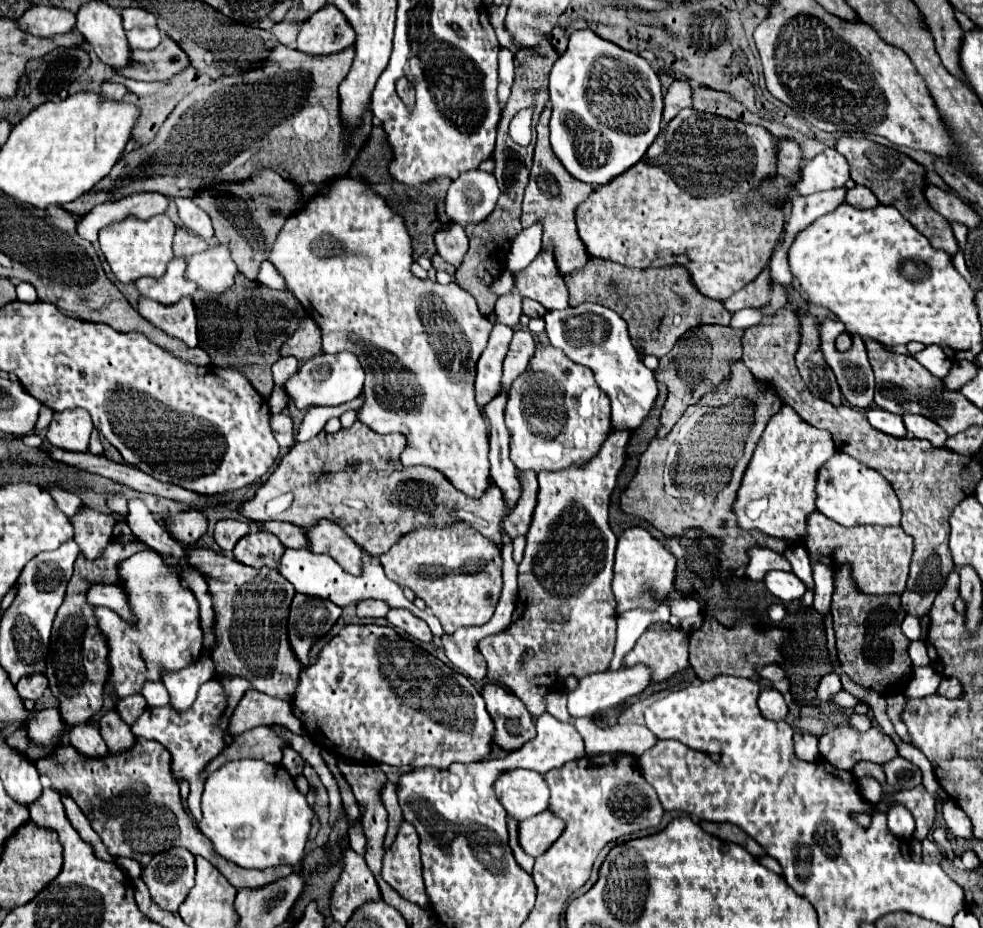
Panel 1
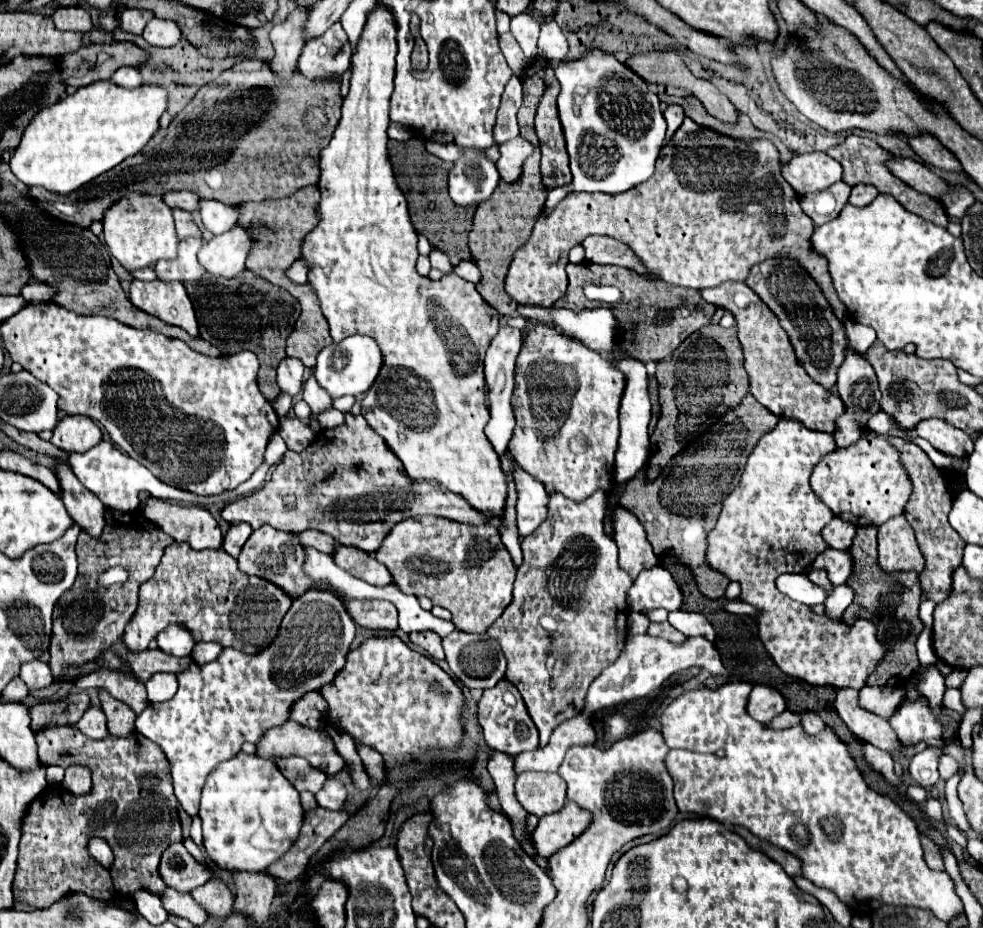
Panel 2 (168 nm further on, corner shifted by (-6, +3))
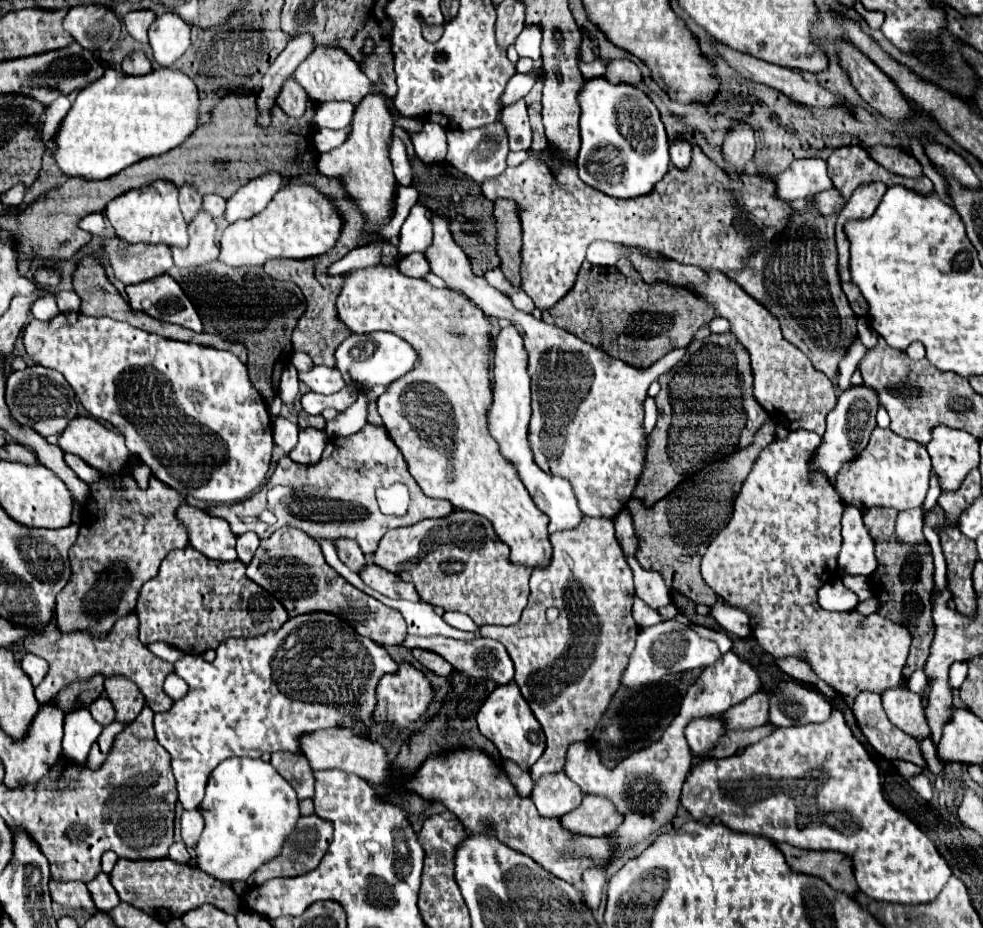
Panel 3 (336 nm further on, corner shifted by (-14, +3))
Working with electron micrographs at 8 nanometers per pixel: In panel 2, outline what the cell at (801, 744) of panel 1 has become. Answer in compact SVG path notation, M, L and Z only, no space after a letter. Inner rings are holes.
M802 714L802 728L810 734L816 736L816 732L822 732L824 722L816 714Z

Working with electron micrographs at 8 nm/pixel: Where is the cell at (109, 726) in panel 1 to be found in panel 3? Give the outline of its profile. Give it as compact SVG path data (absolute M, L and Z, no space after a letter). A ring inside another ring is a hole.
M110 676L104 680L104 692L112 700L116 708L116 720L118 722L132 722L140 710L144 708L144 696L138 690L138 686L122 676Z

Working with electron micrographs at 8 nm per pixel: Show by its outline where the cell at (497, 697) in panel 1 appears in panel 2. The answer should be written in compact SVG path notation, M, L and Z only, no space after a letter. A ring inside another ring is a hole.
M504 678L494 688L484 690L482 698L478 700L478 720L484 730L484 738L492 750L516 756L524 750L534 750L540 744L538 730L534 728L534 722L526 712L526 704L522 704L520 692Z

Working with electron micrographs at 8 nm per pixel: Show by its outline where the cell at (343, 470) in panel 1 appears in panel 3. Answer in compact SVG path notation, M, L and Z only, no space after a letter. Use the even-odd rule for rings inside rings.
M366 424L360 432L346 436L346 438L330 438L324 450L324 456L318 464L314 466L304 466L304 464L296 464L292 462L288 456L280 458L276 464L274 474L268 478L268 482L262 486L260 492L256 492L252 498L238 502L238 504L224 504L224 506L208 506L206 512L210 512L210 516L218 516L224 518L230 524L230 530L234 532L234 536L246 534L246 532L254 532L260 538L268 538L272 532L276 532L278 528L284 526L292 526L298 528L302 532L306 532L308 536L312 536L314 540L320 538L328 538L328 540L338 540L338 538L352 538L360 544L364 554L372 554L378 546L378 542L382 540L382 536L398 526L410 526L416 524L424 518L442 518L448 516L452 512L452 506L446 500L436 500L436 498L426 498L424 492L418 488L418 484L414 480L406 480L404 486L408 490L408 508L404 514L384 514L384 510L380 510L378 504L378 490L380 488L388 488L388 484L384 484L384 458L386 454L400 454L398 448L394 446L394 442L390 440L390 436L386 434L384 428L380 426L372 426ZM274 486L288 486L290 492L284 494L274 506L270 506L268 502L268 490Z

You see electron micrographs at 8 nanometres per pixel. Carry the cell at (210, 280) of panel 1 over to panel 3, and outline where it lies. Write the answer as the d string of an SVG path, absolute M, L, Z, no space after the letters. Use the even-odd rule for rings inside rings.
M284 184L272 202L254 218L230 224L220 240L218 260L232 266L245 268L246 272L262 272L264 262L270 258L314 258L328 252L342 230L342 218L334 204L326 202L322 192L310 184Z

